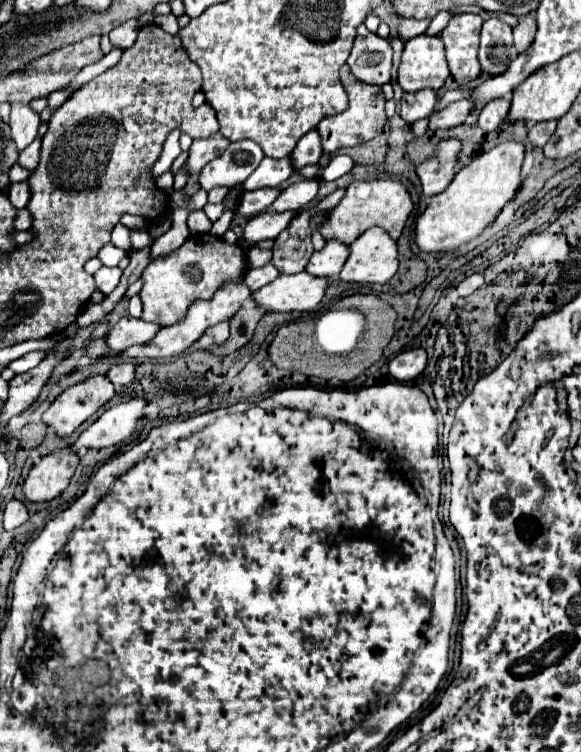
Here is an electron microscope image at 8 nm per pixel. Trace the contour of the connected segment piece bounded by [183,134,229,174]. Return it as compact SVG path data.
M213 134L209 138L193 140L191 150L189 150L189 158L183 164L183 170L187 170L189 174L199 172L207 162L211 162L213 158L223 154L223 150L227 150L227 146L229 146L229 140L223 138L221 134Z

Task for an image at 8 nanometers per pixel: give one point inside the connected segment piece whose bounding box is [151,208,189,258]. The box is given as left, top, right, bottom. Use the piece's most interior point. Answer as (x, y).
(177, 235)

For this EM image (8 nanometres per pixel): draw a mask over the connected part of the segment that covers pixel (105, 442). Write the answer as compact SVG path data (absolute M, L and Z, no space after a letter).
M129 398L121 404L105 410L73 446L85 448L109 448L127 440L139 426L143 418L143 408L147 406L145 398Z

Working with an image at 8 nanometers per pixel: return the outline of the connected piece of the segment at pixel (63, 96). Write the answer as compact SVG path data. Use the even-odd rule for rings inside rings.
M57 90L55 94L49 94L47 96L47 108L51 108L51 110L59 108L71 94L73 94L73 90Z

